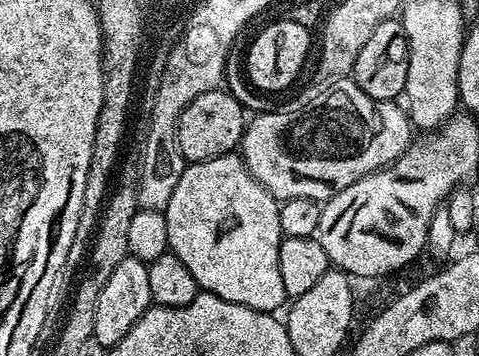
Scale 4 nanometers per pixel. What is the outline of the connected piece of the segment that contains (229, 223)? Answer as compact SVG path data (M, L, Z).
M238 152L226 153L217 159L209 159L208 161L192 161L184 168L181 179L177 179L177 187L173 187L173 195L169 195L169 203L165 210L169 227L170 252L175 253L177 259L181 259L181 263L185 263L185 267L189 267L193 279L197 279L202 292L212 293L221 299L229 299L229 303L241 303L241 307L249 307L253 311L275 313L282 310L288 300L285 286L281 284L281 267L277 267L279 242L284 238L279 222L279 206L280 202L277 198L269 191L265 191L265 187L261 187L261 183L257 183L257 179L253 179L253 175L247 169L247 164L243 162L242 156Z

